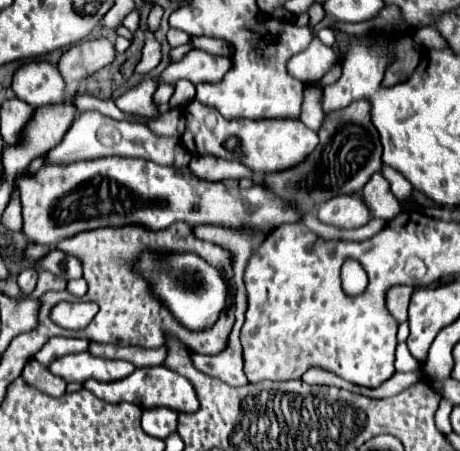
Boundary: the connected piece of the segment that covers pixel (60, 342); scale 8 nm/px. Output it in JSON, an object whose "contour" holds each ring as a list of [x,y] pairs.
{"contour":[[[52,337],[44,343],[44,347],[34,355],[36,361],[40,361],[42,365],[48,365],[50,361],[68,355],[68,353],[80,353],[80,351],[88,351],[90,341],[88,339],[68,339],[68,337]]]}

